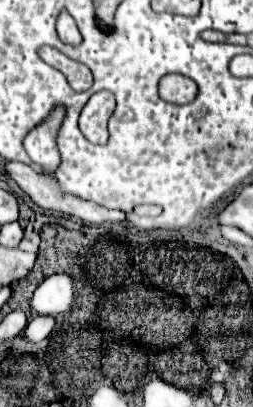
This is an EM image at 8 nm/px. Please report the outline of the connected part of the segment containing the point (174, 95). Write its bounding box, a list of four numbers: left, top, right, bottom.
[159,74,197,104]

